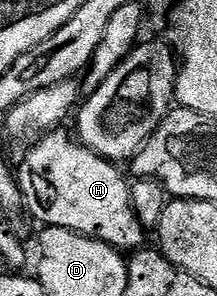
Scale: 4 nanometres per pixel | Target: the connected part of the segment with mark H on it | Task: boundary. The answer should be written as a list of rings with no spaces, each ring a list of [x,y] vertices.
[[[52,129],[41,134],[40,139],[24,155],[24,160],[18,165],[18,178],[20,192],[24,198],[27,214],[32,215],[44,227],[61,227],[76,231],[80,235],[89,235],[103,243],[109,243],[117,249],[136,249],[146,235],[146,229],[136,220],[132,209],[130,193],[128,192],[129,180],[124,180],[124,175],[119,171],[117,164],[111,159],[104,159],[94,153],[83,143],[77,141],[71,134],[67,135],[64,129]]]

